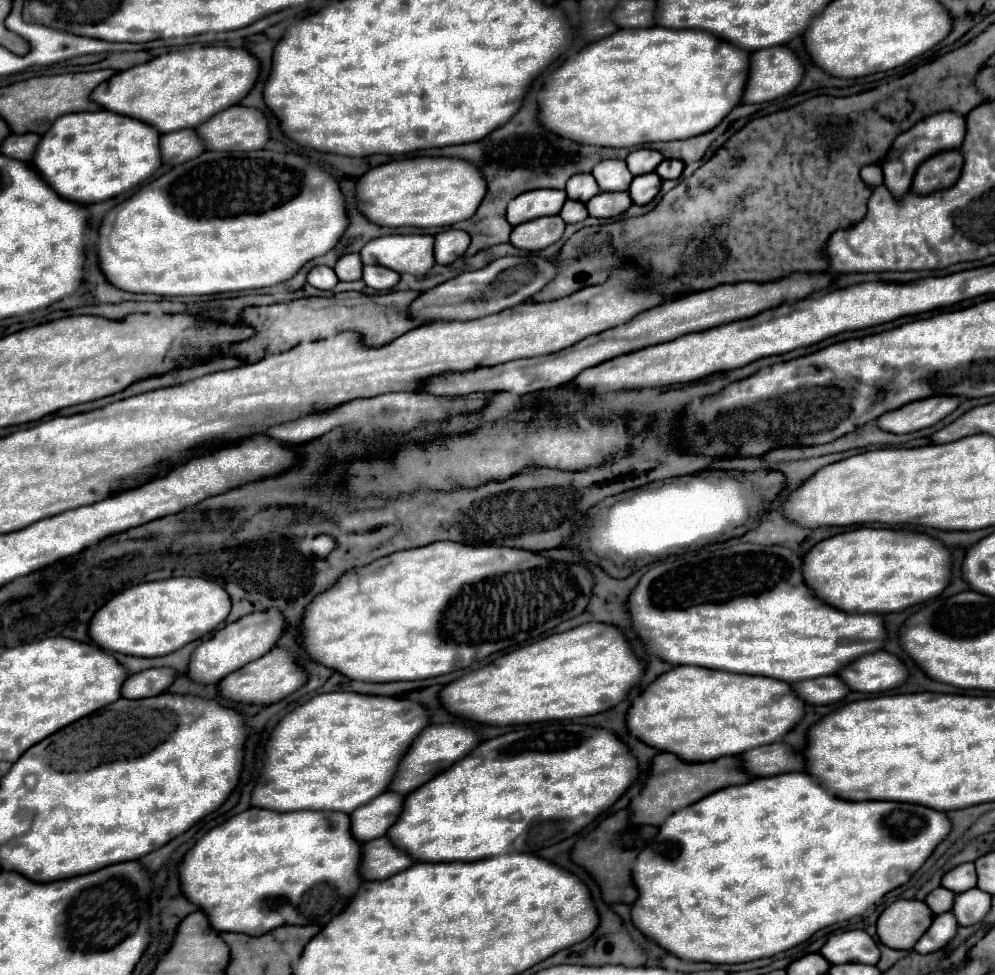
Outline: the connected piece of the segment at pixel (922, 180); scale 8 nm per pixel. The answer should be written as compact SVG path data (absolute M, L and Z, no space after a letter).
M959 150L939 152L925 160L913 178L913 192L931 194L939 188L949 188L959 178L959 168L963 166L963 158Z

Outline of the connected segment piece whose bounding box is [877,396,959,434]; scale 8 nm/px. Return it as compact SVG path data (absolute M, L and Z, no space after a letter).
M933 396L931 400L917 400L905 404L895 412L883 414L877 420L877 426L891 434L909 434L941 422L957 406L959 406L959 398L955 396Z

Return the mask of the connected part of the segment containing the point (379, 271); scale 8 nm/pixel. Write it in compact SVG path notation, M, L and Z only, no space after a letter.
M365 266L363 268L363 280L369 288L375 290L391 290L399 282L399 274L391 272L389 268L375 268L375 266Z

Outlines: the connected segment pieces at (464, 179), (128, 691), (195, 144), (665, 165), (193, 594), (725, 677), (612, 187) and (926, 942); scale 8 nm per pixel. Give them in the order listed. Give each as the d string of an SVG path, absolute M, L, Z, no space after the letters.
M405 158L365 172L355 188L359 212L377 226L387 228L443 228L467 220L483 200L483 176L461 158Z
M151 668L137 674L131 674L121 686L121 698L141 700L149 696L159 696L175 678L175 672L169 668Z
M191 128L179 130L179 132L169 132L159 136L159 150L161 150L161 160L167 166L177 166L187 160L193 160L195 156L203 154L203 142L195 136Z
M663 160L659 164L659 168L655 170L663 180L671 180L671 178L679 178L683 172L683 162L681 160Z
M169 578L159 582L141 582L103 604L89 624L89 638L105 652L117 652L139 658L167 656L185 644L213 632L229 614L231 600L227 592L205 578Z
M677 666L655 678L627 712L629 734L661 752L671 752L683 762L707 762L719 756L735 756L755 746L779 742L801 718L805 704L791 692L787 682L763 676L743 676L699 666Z
M603 160L593 168L593 176L603 192L627 190L631 186L631 172L623 160Z
M951 912L935 916L931 926L919 938L919 942L915 944L913 950L915 952L935 952L935 950L943 948L943 944L947 944L947 940L951 940L951 936L955 936L957 926L959 924L957 924L955 916L951 916Z

